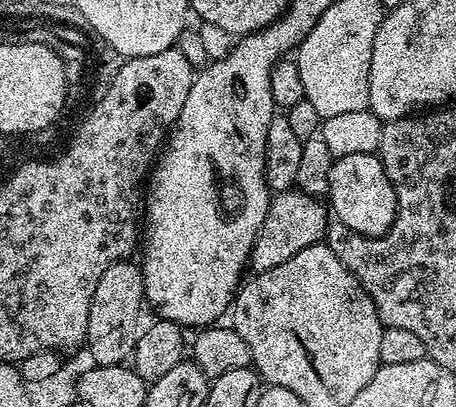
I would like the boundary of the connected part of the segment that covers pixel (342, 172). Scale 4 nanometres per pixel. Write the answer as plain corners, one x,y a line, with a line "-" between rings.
354,153
334,159
327,203
332,218
347,225
347,229
351,229
354,235
375,237
387,234
397,216
397,194
381,163
380,154

